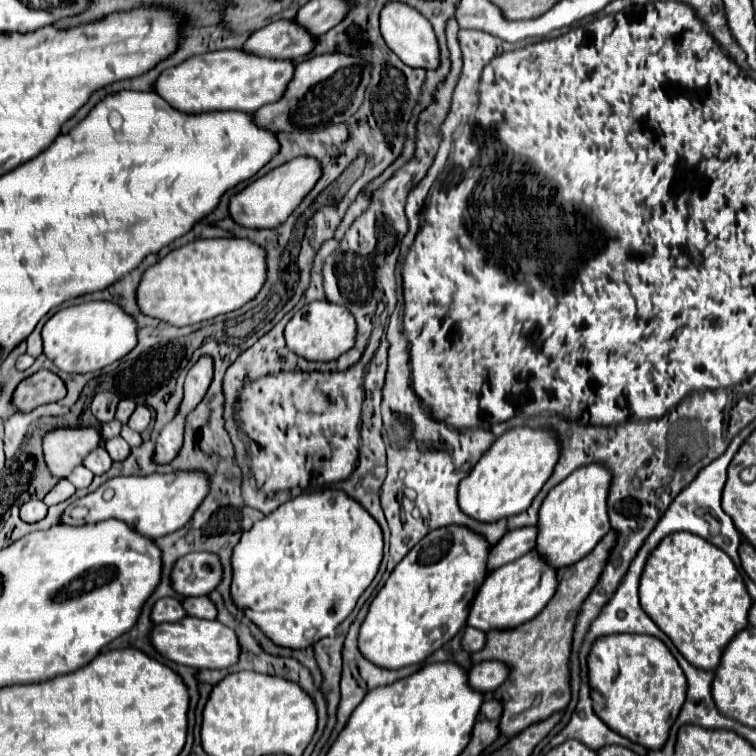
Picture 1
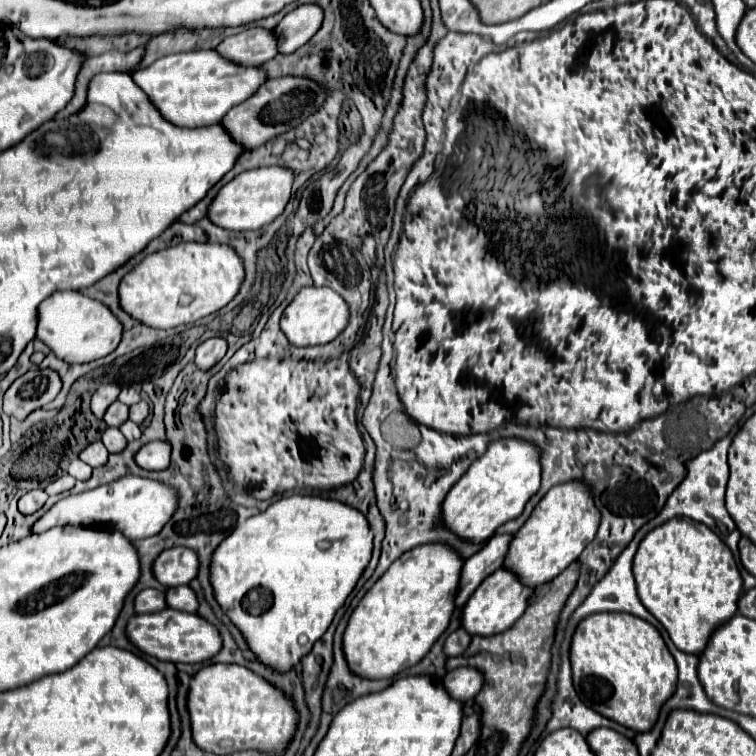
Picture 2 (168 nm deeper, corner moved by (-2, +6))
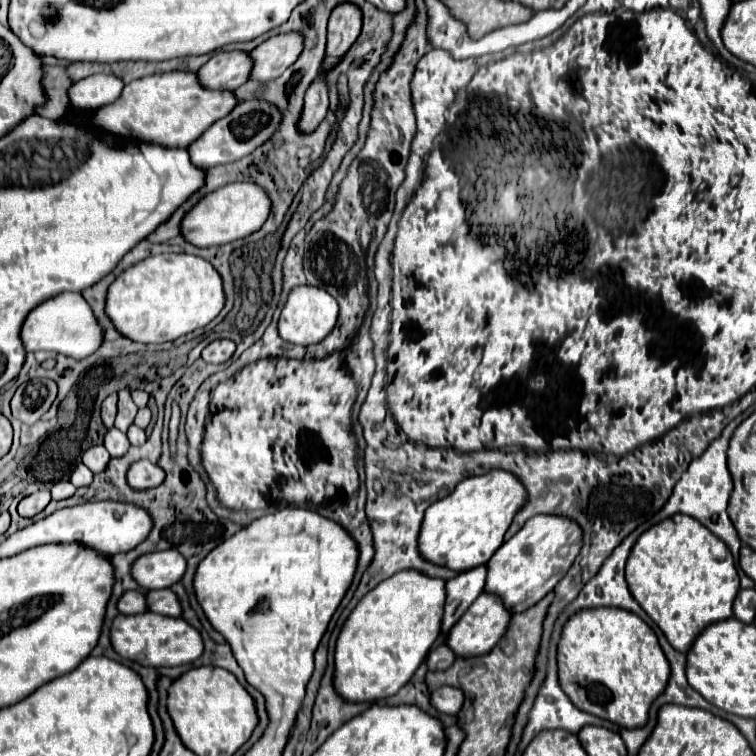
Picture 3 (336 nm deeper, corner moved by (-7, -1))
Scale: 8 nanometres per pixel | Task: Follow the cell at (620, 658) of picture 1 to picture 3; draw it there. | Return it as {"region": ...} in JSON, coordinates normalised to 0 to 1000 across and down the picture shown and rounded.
{"region":[[[771,806],[745,829],[739,848],[739,903],[755,930],[827,964],[853,962],[861,930],[885,903],[885,877],[864,832],[827,806]]]}

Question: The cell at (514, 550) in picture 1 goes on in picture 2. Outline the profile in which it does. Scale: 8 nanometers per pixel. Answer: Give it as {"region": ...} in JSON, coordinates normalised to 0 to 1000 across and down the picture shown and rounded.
{"region":[[[653,706],[627,735],[622,735],[614,743],[606,788],[601,794],[603,804],[611,804],[622,791],[622,786],[638,772],[638,767],[664,749],[675,714],[677,714],[675,706]]]}

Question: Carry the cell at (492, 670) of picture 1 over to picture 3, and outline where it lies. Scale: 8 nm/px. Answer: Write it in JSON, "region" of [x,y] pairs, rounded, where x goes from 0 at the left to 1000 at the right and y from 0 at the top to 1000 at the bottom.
{"region":[[[581,909],[570,917],[570,930],[581,943],[604,946],[612,935],[612,914],[604,914],[602,909]]]}

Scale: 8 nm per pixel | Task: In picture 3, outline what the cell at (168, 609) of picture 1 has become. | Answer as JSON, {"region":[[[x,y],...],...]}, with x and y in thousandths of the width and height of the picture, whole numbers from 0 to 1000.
{"region":[[[168,782],[157,792],[157,808],[163,813],[184,813],[194,808],[194,792],[189,782]]]}

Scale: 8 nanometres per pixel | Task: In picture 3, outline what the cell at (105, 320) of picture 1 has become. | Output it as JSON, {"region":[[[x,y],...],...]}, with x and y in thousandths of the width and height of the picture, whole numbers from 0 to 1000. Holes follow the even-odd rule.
{"region":[[[83,388],[73,396],[62,396],[62,401],[54,401],[36,422],[36,430],[30,433],[30,456],[36,464],[73,464],[94,475],[115,475],[136,456],[136,433],[126,422],[120,406],[107,393],[107,388]],[[102,456],[120,456],[120,467],[110,462],[110,467],[102,467]]]}

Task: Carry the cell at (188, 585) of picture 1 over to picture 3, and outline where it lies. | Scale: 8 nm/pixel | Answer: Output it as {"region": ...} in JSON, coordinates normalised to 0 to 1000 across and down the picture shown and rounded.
{"region":[[[231,726],[187,734],[176,750],[179,769],[197,782],[221,779],[237,771],[245,755],[247,755],[247,742]]]}

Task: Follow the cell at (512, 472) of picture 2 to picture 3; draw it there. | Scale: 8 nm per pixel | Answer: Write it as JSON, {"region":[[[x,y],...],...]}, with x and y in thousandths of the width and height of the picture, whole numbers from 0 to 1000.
{"region":[[[649,620],[634,631],[618,631],[602,644],[597,655],[573,665],[562,676],[554,705],[554,729],[562,739],[602,755],[639,747],[665,721],[668,702],[673,700],[684,676],[694,668],[697,647],[692,636],[676,623]]]}

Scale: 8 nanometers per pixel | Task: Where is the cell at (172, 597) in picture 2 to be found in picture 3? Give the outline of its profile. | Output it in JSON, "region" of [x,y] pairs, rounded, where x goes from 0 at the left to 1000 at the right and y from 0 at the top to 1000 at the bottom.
{"region":[[[226,779],[197,782],[194,784],[194,803],[202,811],[213,811],[213,813],[224,813],[224,816],[239,816],[242,813],[239,795]]]}

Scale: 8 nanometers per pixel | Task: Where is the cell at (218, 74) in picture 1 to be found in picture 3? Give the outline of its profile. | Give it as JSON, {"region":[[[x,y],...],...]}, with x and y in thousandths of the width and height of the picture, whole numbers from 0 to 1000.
{"region":[[[224,94],[165,112],[160,131],[144,142],[134,142],[123,152],[123,165],[157,181],[202,187],[216,194],[247,194],[261,187],[284,160],[303,152],[313,136],[316,134],[308,120],[282,120],[269,115],[261,94]]]}

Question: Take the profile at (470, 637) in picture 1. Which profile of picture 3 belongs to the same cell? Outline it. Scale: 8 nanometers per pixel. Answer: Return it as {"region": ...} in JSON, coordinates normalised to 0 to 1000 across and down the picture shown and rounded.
{"region":[[[583,853],[583,856],[578,856],[578,858],[573,858],[573,861],[567,864],[565,880],[567,880],[570,888],[573,888],[573,885],[575,885],[575,888],[583,888],[583,885],[589,885],[589,882],[597,882],[602,872],[604,872],[604,866],[602,866],[591,853]]]}

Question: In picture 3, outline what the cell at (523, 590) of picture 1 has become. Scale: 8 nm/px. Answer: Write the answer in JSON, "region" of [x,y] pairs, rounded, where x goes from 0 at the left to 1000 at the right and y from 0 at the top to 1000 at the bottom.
{"region":[[[636,784],[628,798],[618,806],[618,811],[602,824],[602,829],[594,835],[594,845],[591,853],[607,866],[607,869],[626,869],[626,866],[642,866],[644,861],[649,861],[663,843],[671,837],[673,824],[676,824],[679,811],[671,808],[671,803],[665,800],[660,787],[649,787],[649,784]]]}

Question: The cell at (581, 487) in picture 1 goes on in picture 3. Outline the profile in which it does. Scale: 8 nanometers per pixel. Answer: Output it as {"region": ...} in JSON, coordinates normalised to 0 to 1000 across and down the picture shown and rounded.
{"region":[[[708,681],[702,684],[692,700],[679,708],[673,716],[668,716],[660,729],[655,729],[652,739],[644,745],[647,750],[647,758],[644,758],[644,771],[642,771],[642,782],[647,784],[657,784],[668,803],[676,808],[676,811],[687,811],[687,808],[694,808],[700,806],[702,800],[713,798],[726,782],[734,779],[734,774],[750,761],[750,755],[755,753],[758,742],[763,739],[766,729],[771,724],[771,700],[769,694],[750,684],[750,681]]]}

